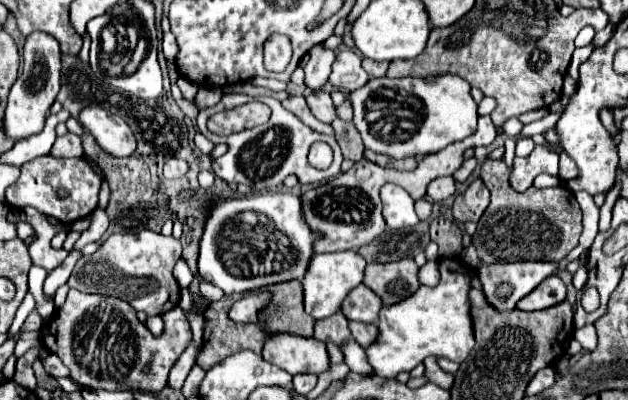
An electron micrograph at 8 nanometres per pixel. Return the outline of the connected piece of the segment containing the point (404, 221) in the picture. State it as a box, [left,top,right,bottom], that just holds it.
[382,185,420,229]

